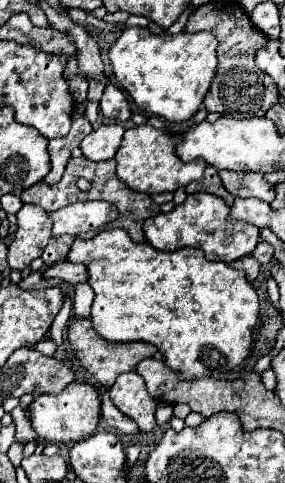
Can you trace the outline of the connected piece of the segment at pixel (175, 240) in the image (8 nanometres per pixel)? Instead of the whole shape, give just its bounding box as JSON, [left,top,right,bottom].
[143,192,259,264]

